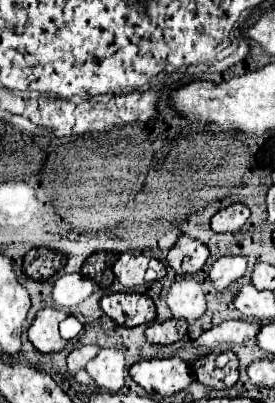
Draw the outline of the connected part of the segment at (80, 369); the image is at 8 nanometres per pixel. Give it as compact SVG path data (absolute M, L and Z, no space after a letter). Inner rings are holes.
M76 344L76 348L70 352L68 356L68 372L76 378L76 382L86 384L86 386L94 386L90 376L86 374L86 364L98 354L98 346L84 346L84 344Z

